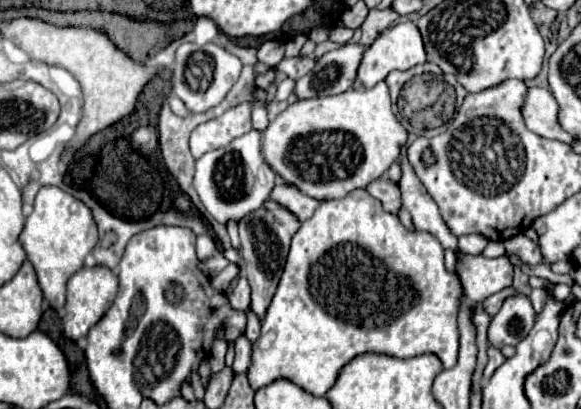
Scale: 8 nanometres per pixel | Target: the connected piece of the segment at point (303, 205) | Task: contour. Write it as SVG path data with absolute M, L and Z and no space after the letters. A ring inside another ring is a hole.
M281 183L275 185L275 189L271 191L271 197L275 203L281 203L281 207L285 207L289 213L293 213L301 223L305 219L309 219L315 211L315 207L321 203L309 195L303 195L299 193L299 189L295 187L285 187Z

